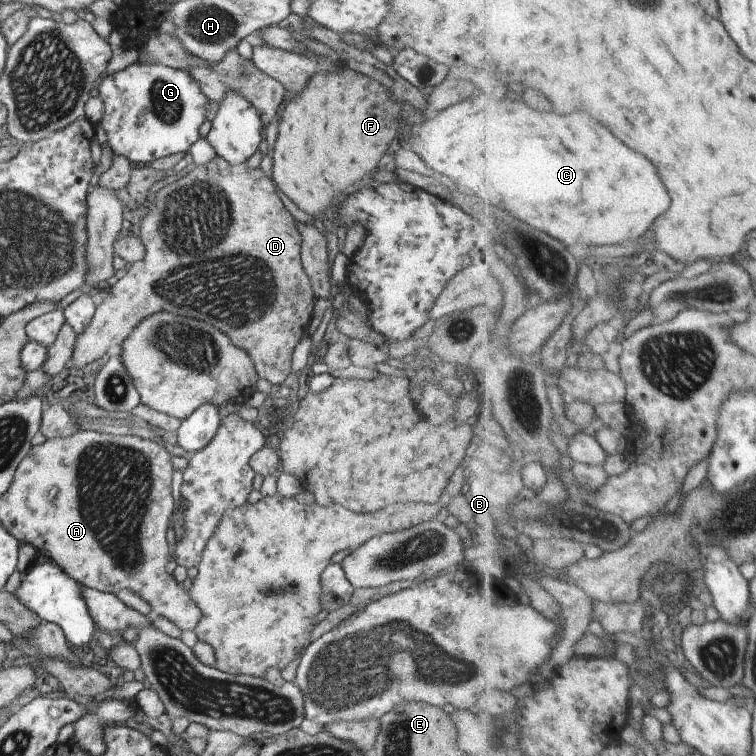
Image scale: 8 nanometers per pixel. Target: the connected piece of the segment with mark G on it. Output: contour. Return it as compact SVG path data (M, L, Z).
M134 61L125 68L107 74L96 86L95 94L101 99L103 112L98 120L105 133L105 142L113 155L125 156L137 166L177 153L187 152L199 137L199 126L208 112L208 98L202 93L197 81L187 71L160 64Z

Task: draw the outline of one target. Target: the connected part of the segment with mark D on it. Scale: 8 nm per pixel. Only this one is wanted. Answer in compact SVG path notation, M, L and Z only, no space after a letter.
M216 156L206 165L192 165L186 172L182 172L181 177L177 180L158 190L154 199L153 208L149 212L147 212L148 208L145 208L142 212L140 235L137 237L144 247L144 256L141 260L131 263L125 274L120 279L117 279L115 284L108 287L108 292L102 294L102 297L97 301L90 323L85 327L85 330L82 330L80 335L76 336L69 364L79 368L92 360L104 357L103 354L105 352L109 352L111 348L119 346L145 317L156 313L171 313L180 317L197 318L197 320L209 322L211 326L215 326L217 330L227 334L229 340L233 340L232 343L237 345L237 348L242 348L248 352L258 378L264 378L269 384L273 385L279 396L279 386L285 380L285 376L291 371L290 360L293 346L295 346L299 337L305 334L305 328L310 321L309 318L311 318L315 296L312 293L309 279L302 269L299 233L296 228L293 228L291 218L289 218L287 210L283 208L281 200L277 197L273 184L263 175L259 167L249 171L245 163L231 166L223 161L222 158Z

